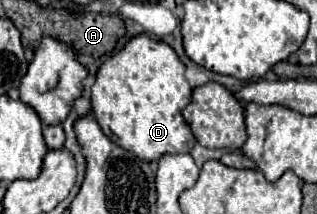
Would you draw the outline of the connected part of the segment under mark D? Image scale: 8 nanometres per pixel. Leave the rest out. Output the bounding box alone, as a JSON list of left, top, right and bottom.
[91,34,195,162]

